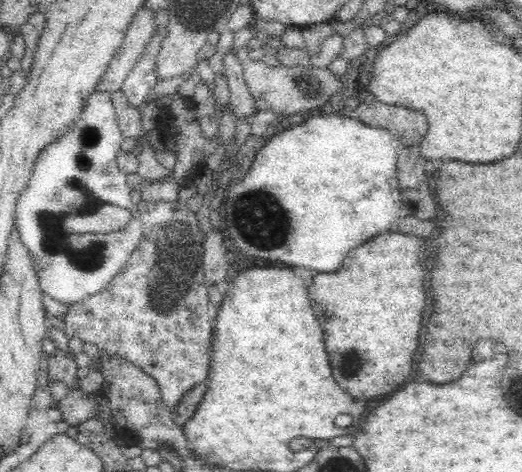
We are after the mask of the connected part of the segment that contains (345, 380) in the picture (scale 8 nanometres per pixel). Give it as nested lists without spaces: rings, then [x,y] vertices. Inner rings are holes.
[[[393,232],[349,252],[337,272],[312,278],[308,297],[327,336],[337,384],[353,398],[375,400],[399,388],[413,370],[425,312],[425,240]]]

